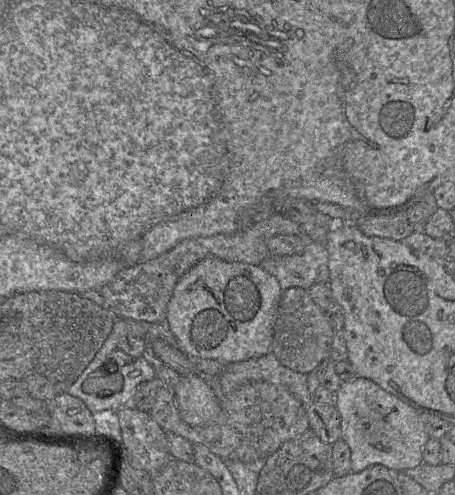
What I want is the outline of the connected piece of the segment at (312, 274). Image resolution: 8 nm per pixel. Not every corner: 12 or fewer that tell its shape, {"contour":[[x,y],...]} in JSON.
{"contour":[[325,244],[259,265],[284,291],[329,281]]}

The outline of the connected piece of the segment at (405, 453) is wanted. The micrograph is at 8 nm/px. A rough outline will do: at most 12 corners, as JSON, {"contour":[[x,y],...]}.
{"contour":[[373,381],[335,393],[351,472],[423,463],[420,413]]}

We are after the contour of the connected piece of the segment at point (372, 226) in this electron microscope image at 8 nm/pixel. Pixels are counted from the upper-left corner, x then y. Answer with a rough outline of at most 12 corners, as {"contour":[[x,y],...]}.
{"contour":[[404,214],[363,215],[365,236],[396,241],[417,229]]}

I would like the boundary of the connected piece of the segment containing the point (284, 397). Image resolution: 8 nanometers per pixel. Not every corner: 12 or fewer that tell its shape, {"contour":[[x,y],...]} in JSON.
{"contour":[[266,381],[221,400],[213,424],[192,427],[171,388],[150,416],[224,461],[268,458],[309,429],[300,401]]}

